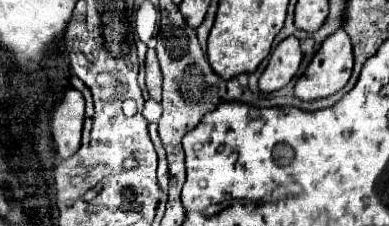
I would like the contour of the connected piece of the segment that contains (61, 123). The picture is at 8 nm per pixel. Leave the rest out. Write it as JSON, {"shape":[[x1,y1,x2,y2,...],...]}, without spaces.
{"shape":[[68,90,52,112,52,136,60,158,70,158,80,148,84,126,84,98,78,90]]}

